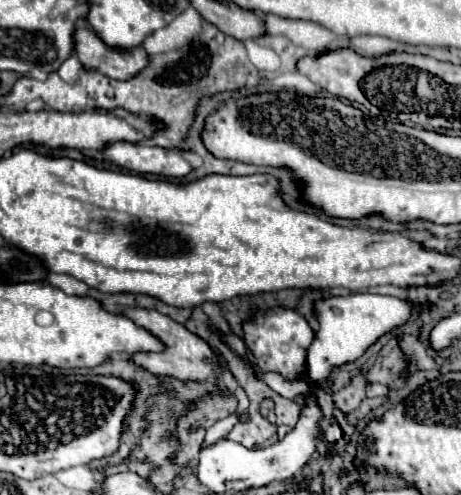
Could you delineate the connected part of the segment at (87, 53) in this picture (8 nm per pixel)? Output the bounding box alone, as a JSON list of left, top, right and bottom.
[75,21,147,79]

